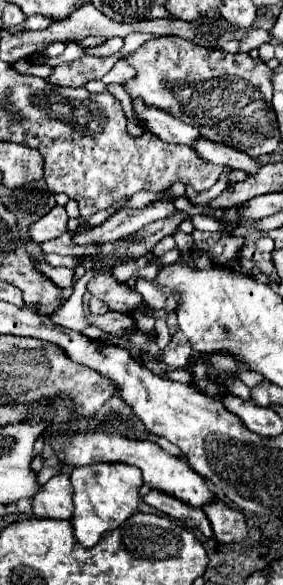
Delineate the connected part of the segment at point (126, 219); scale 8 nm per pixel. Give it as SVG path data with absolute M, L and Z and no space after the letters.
M156 202L152 206L144 206L144 208L138 208L138 210L120 210L114 216L110 216L106 222L102 222L100 226L94 226L86 232L76 232L72 236L72 242L78 244L78 246L114 242L118 238L126 238L126 236L138 232L136 226L146 226L154 220L170 218L176 212L178 210L170 202Z

